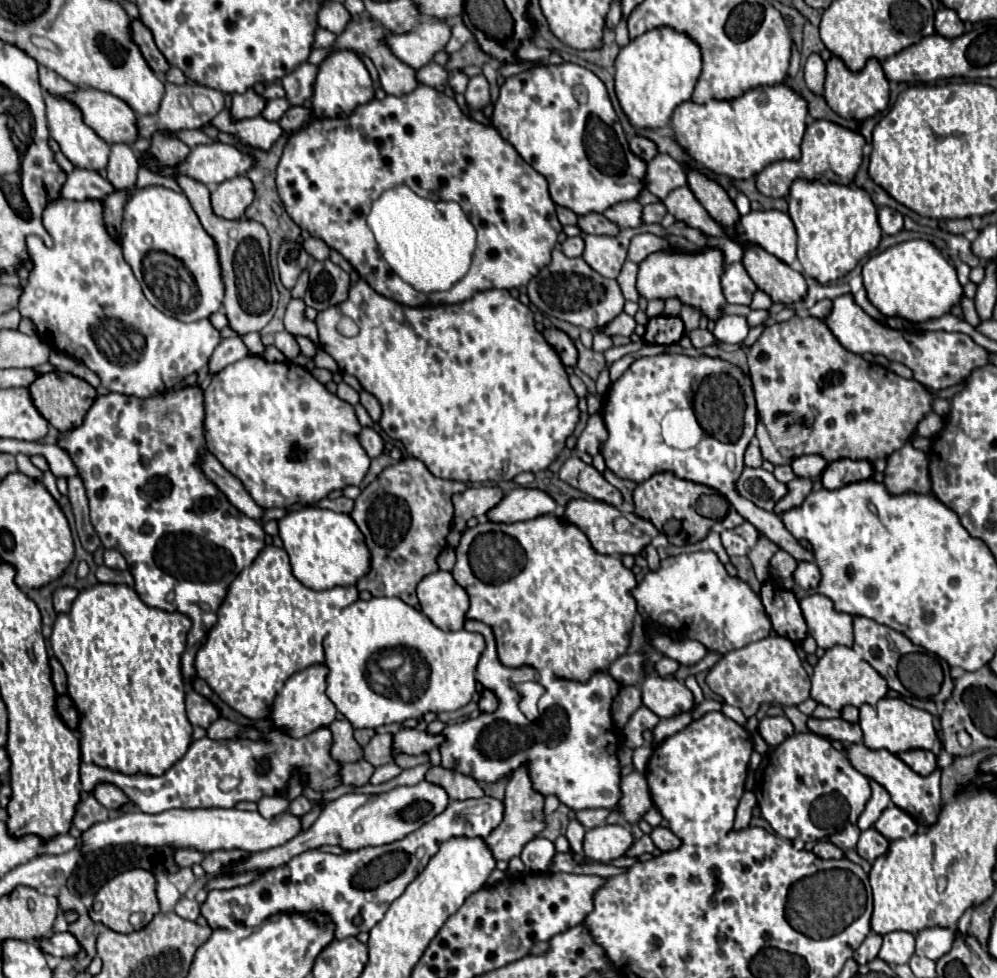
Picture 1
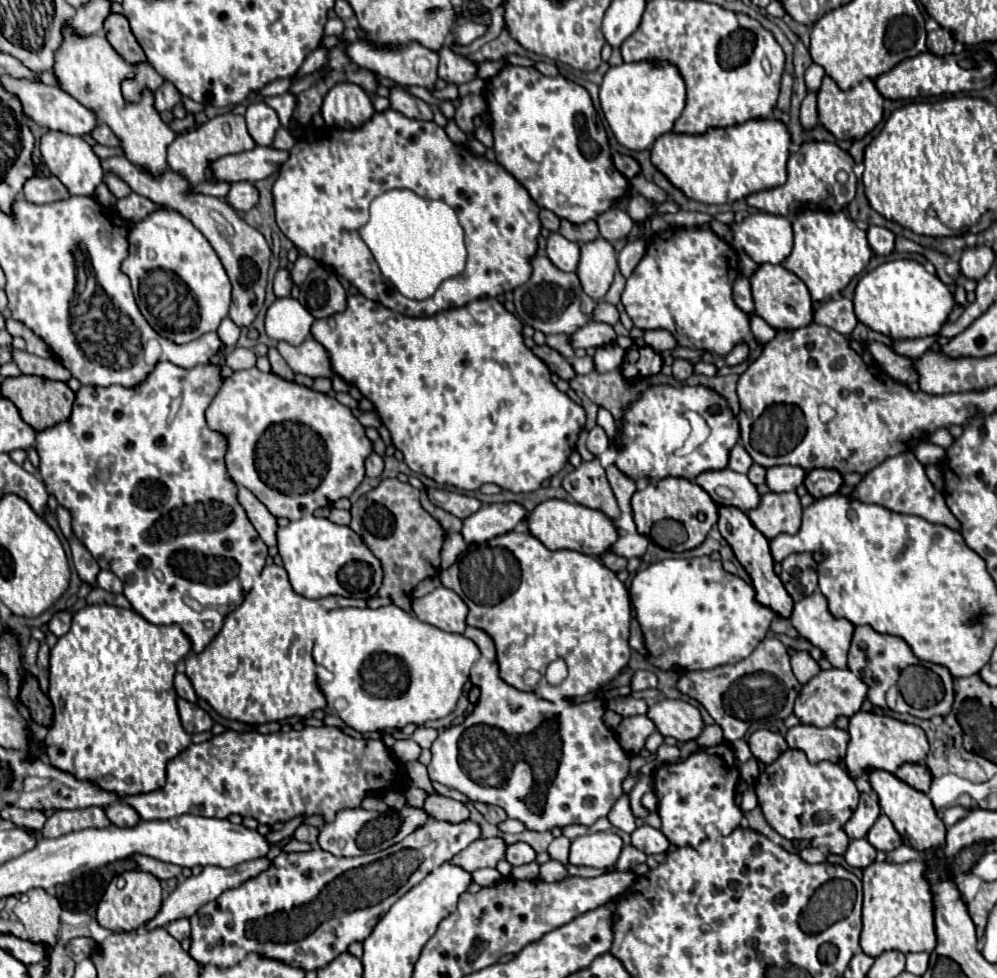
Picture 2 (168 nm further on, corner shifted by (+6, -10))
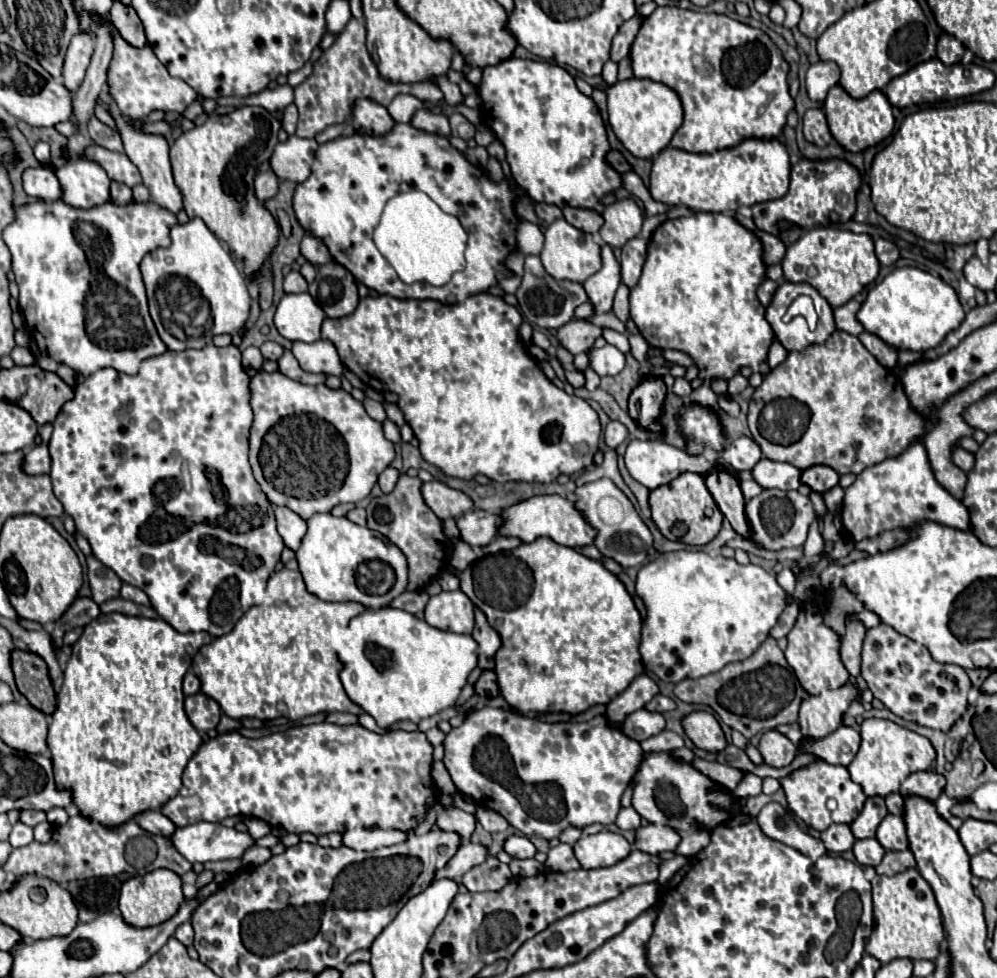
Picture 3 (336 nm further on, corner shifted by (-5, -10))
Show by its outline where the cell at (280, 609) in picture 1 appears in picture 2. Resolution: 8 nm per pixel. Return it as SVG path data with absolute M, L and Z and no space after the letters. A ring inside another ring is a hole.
M270 564L264 566L252 590L244 596L242 604L230 612L224 620L222 630L214 636L214 640L200 652L186 658L186 674L200 698L204 698L222 718L238 720L244 724L268 724L282 722L292 716L308 716L318 708L326 708L324 694L318 690L320 668L312 660L312 644L316 643L320 633L328 634L324 627L326 614L334 608L358 606L366 608L366 600L342 598L342 596L326 596L320 600L308 600L296 594L288 582L286 570L282 566Z

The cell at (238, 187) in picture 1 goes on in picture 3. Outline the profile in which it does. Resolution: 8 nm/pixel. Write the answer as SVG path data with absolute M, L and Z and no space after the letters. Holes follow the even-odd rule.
M267 170L267 172L259 172L257 178L255 178L255 192L257 192L257 198L261 202L265 202L267 198L275 196L279 190L279 178L275 176L275 172Z

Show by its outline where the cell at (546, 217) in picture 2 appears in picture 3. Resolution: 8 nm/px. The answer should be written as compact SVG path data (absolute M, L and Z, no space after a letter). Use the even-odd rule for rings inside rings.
M539 202L535 204L535 212L539 216L539 220L543 220L545 224L551 224L555 218L561 218L561 208L553 206L553 204L545 204L545 202Z

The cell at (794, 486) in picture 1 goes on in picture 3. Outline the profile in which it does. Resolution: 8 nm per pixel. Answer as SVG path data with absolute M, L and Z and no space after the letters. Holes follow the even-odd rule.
M763 490L759 496L745 502L745 516L751 528L749 542L765 550L783 550L783 548L797 548L805 544L809 524L815 518L813 502L809 496L801 496L797 490Z

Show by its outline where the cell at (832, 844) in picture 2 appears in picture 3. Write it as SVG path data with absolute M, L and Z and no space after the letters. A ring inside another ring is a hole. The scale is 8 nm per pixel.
M831 824L827 830L821 832L821 840L829 852L841 854L845 850L851 850L855 836L851 834L851 828L847 824Z

